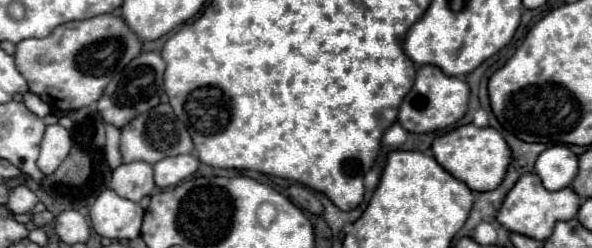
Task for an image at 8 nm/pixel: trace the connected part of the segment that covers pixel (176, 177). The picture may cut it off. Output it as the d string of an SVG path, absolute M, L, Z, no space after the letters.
M194 155L166 157L154 165L154 181L158 187L174 187L186 177L194 175L200 161Z

